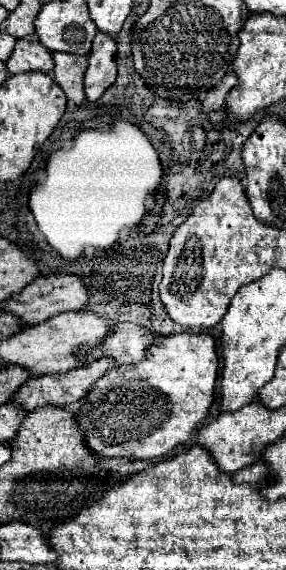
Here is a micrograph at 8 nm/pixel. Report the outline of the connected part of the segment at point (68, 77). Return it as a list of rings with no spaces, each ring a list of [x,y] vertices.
[[[53,52],[53,78],[63,88],[67,100],[73,100],[77,106],[83,104],[83,74],[87,68],[87,56],[75,56],[75,54],[59,54]]]

